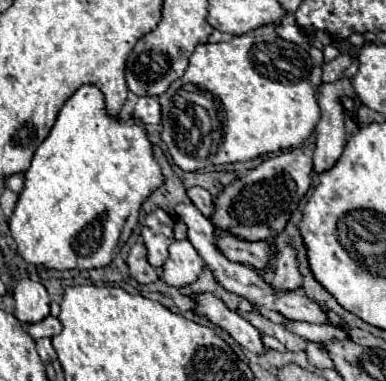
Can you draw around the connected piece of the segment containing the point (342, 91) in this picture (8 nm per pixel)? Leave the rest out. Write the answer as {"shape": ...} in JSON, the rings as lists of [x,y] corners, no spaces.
{"shape":[[[336,80],[320,86],[320,122],[316,124],[316,148],[314,148],[314,172],[322,174],[330,170],[340,158],[346,146],[344,134],[344,110],[338,102],[340,96],[354,96],[350,80]]]}

